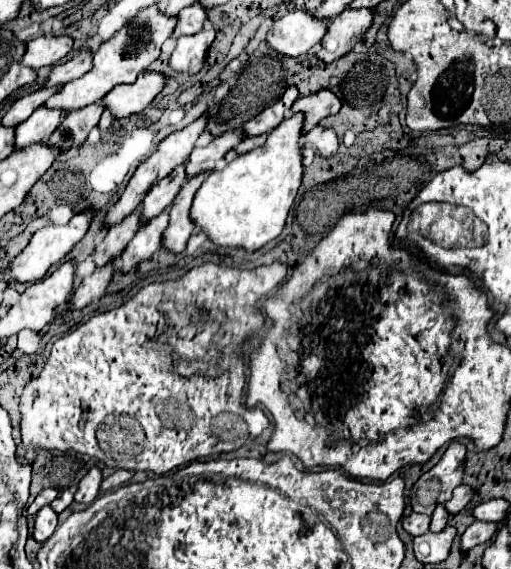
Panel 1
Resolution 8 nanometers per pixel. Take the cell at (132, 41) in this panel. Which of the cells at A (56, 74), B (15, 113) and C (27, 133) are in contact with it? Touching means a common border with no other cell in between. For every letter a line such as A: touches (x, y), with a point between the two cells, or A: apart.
A: touches (80, 76)
B: touches (51, 96)
C: touches (55, 107)

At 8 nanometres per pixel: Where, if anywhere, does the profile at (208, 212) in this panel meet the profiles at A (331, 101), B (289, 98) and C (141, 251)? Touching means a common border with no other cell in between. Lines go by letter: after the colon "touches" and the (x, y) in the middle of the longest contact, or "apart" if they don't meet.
A: touches (304, 118)
B: touches (279, 122)
C: apart

